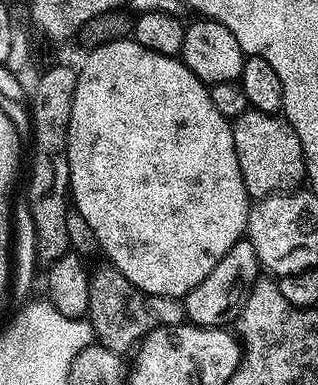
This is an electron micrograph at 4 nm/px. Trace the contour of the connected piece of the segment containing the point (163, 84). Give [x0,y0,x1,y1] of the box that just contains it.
[67,39,249,298]

